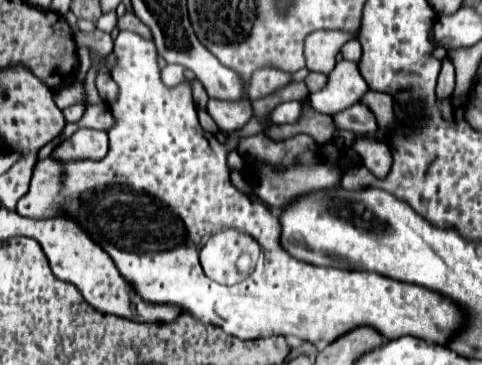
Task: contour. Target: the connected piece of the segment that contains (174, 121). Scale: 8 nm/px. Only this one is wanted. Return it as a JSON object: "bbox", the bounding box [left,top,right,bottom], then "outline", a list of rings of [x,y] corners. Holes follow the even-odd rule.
{"bbox":[16,31,466,343],"outline":[[[120,31],[118,37],[114,39],[114,55],[116,55],[116,63],[112,67],[112,79],[118,83],[120,87],[120,97],[118,101],[114,101],[110,105],[110,111],[116,119],[116,125],[108,131],[110,135],[110,151],[108,155],[102,159],[102,161],[74,161],[74,163],[56,163],[54,159],[46,157],[44,161],[38,161],[36,163],[36,169],[34,169],[34,175],[32,175],[32,181],[30,181],[30,191],[18,201],[16,205],[16,213],[22,215],[22,217],[32,217],[32,219],[46,219],[46,217],[54,217],[58,213],[62,215],[68,215],[72,219],[76,219],[86,231],[88,235],[114,259],[118,271],[128,279],[128,283],[136,289],[136,293],[142,295],[142,299],[146,301],[152,301],[152,303],[176,303],[180,309],[184,311],[190,311],[194,317],[202,319],[204,323],[212,323],[216,327],[222,327],[228,335],[234,335],[234,337],[240,337],[240,339],[260,339],[260,337],[274,337],[274,335],[294,335],[294,337],[300,337],[304,341],[310,341],[310,343],[318,343],[318,341],[326,341],[326,343],[334,343],[338,335],[346,335],[348,331],[352,331],[354,327],[374,327],[386,341],[392,341],[392,339],[398,339],[398,337],[404,337],[404,335],[412,335],[412,337],[418,337],[418,339],[424,339],[424,341],[430,341],[430,343],[448,343],[452,339],[452,335],[456,335],[456,331],[460,331],[460,327],[464,327],[464,319],[466,315],[460,311],[460,307],[454,303],[454,301],[448,301],[448,297],[440,297],[440,293],[434,293],[434,291],[428,291],[426,287],[420,287],[420,285],[406,285],[402,281],[394,281],[394,279],[388,279],[388,277],[382,277],[382,275],[374,275],[374,273],[366,273],[366,271],[342,271],[342,269],[332,269],[332,267],[318,267],[318,265],[310,265],[310,263],[304,263],[304,261],[298,261],[294,259],[282,245],[280,245],[280,221],[278,217],[268,211],[266,205],[260,205],[260,203],[252,203],[244,193],[240,193],[232,183],[230,183],[230,171],[228,171],[227,157],[228,153],[232,149],[236,149],[238,141],[242,137],[246,137],[244,133],[230,133],[226,143],[220,143],[215,135],[202,131],[200,123],[198,123],[198,109],[194,105],[194,99],[192,99],[192,85],[190,81],[182,81],[180,85],[176,87],[166,87],[160,79],[160,67],[158,67],[158,53],[156,53],[156,47],[152,41],[136,35],[136,33],[126,33],[126,31]],[[220,229],[238,229],[240,236],[251,236],[260,243],[261,253],[258,259],[258,265],[255,263],[256,260],[252,259],[252,254],[257,253],[259,247],[257,242],[243,245],[243,254],[236,259],[236,271],[242,275],[242,283],[234,285],[234,287],[226,287],[226,285],[220,285],[212,279],[208,279],[200,267],[200,261],[198,261],[198,253],[200,253],[200,247],[206,243],[206,239],[214,233],[218,233]]]}

